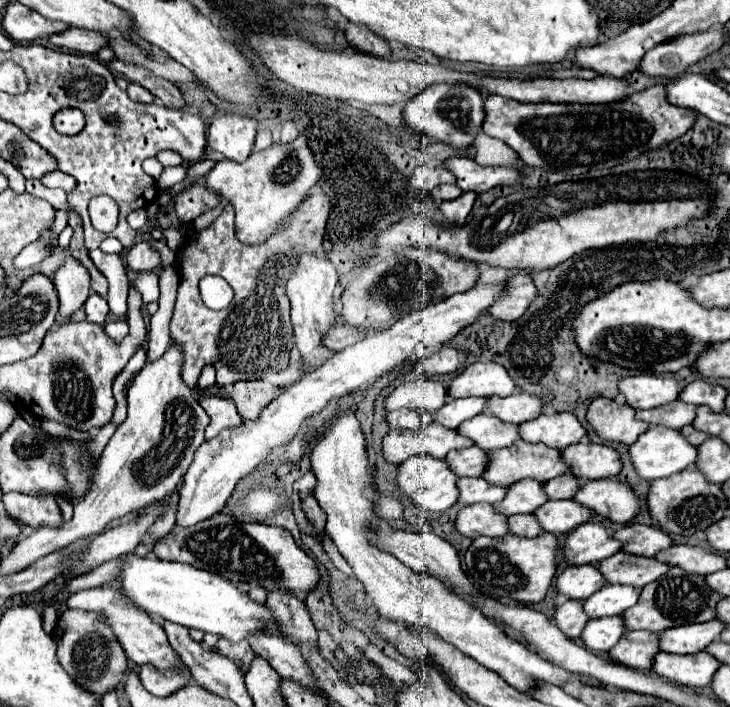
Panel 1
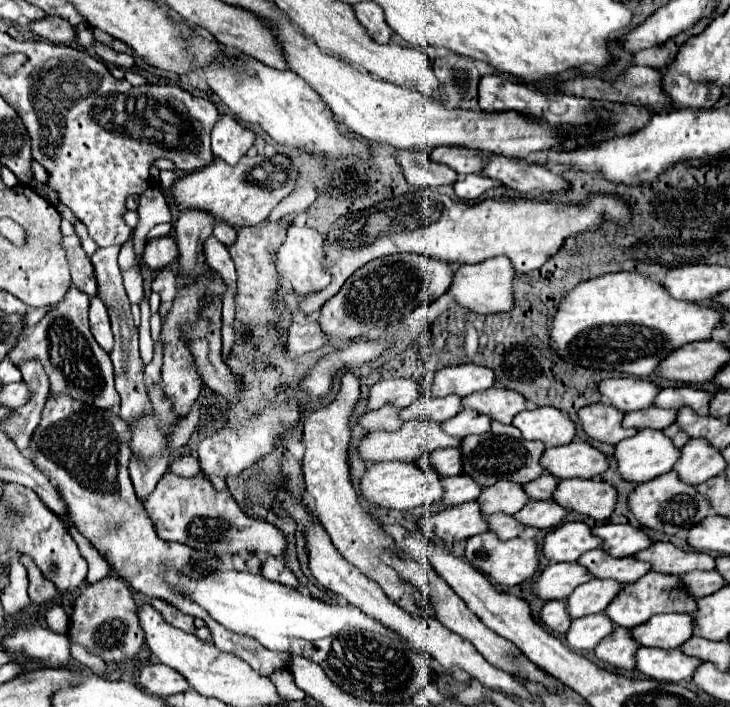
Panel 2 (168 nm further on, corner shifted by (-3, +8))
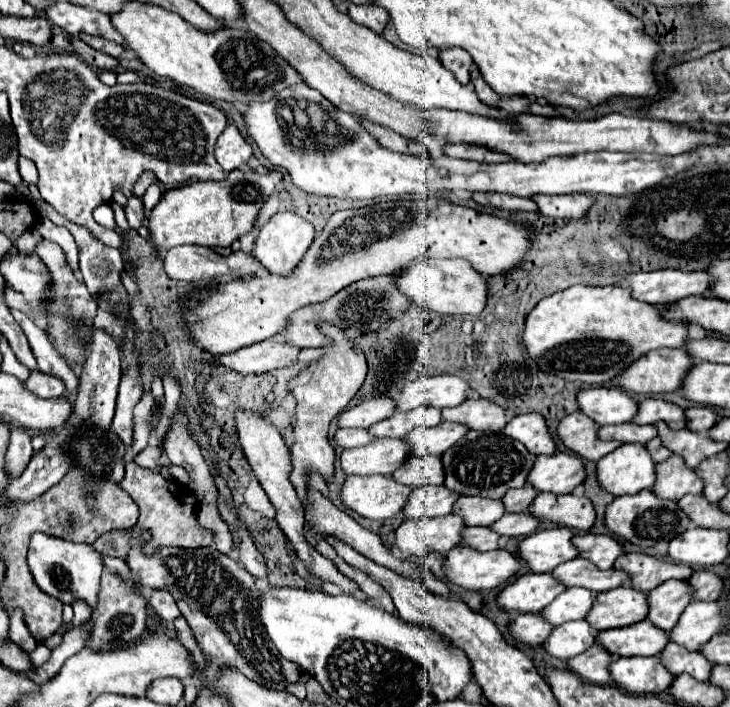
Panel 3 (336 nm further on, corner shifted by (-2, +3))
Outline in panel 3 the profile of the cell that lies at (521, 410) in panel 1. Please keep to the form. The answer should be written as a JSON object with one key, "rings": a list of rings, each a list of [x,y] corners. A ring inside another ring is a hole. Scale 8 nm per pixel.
{"rings":[[[467,399],[457,407],[443,409],[441,419],[461,423],[475,431],[501,431],[509,421],[503,407],[483,399]]]}

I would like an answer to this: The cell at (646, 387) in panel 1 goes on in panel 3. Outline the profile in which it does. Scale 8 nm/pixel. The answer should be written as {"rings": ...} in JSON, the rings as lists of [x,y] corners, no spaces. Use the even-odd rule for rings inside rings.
{"rings":[[[617,387],[579,391],[577,405],[579,411],[591,417],[599,427],[627,423],[637,413],[637,403]]]}

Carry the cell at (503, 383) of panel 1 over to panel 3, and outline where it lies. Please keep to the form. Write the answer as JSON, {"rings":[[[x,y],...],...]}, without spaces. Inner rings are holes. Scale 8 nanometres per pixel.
{"rings":[[[437,375],[437,377],[419,377],[407,383],[397,399],[397,411],[409,411],[417,407],[455,407],[465,401],[469,383],[457,375]]]}

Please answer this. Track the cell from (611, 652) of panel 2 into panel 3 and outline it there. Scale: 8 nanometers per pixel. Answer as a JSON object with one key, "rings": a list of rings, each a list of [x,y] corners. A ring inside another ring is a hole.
{"rings":[[[593,645],[585,653],[571,657],[567,661],[567,669],[577,673],[587,683],[607,685],[611,681],[609,663],[611,663],[611,655],[601,645]]]}

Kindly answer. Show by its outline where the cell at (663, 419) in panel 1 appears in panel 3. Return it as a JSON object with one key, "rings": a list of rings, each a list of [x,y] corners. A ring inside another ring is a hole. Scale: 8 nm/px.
{"rings":[[[621,423],[621,425],[607,425],[599,429],[599,439],[603,441],[621,441],[621,443],[647,443],[657,437],[657,429],[653,425],[635,425],[635,423]]]}

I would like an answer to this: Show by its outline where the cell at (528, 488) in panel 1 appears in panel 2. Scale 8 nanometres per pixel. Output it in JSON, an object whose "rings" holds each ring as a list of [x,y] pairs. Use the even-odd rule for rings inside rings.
{"rings":[[[498,480],[498,484],[484,488],[478,496],[478,504],[482,506],[482,512],[488,516],[496,512],[516,514],[528,502],[530,498],[526,496],[522,484],[510,484],[510,480]]]}

